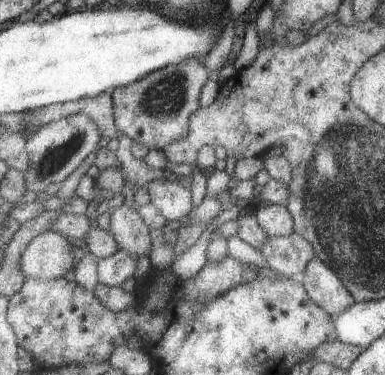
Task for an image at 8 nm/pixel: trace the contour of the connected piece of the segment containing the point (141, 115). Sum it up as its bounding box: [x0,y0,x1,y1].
[111,59,210,150]

